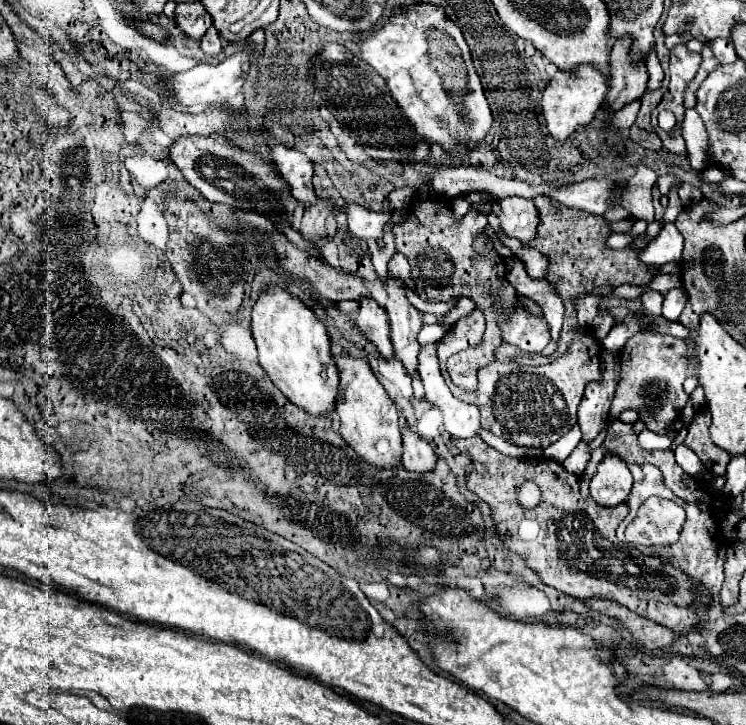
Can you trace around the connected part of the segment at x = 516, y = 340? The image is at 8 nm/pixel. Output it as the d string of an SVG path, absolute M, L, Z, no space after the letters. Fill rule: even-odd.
M515 306L513 316L509 316L509 318L499 316L497 320L503 330L503 340L521 348L527 354L541 352L551 340L547 320L543 316L535 318L519 306Z

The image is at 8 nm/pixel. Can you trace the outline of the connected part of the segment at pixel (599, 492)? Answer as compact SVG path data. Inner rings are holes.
M607 452L599 462L595 476L591 478L589 490L597 504L601 506L617 506L623 504L631 492L633 476L627 468L627 462L619 458L615 452Z

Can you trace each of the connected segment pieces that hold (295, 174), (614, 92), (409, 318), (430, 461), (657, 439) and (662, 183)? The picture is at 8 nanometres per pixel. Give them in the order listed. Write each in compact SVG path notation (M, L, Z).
M263 138L265 144L269 146L269 156L277 162L283 178L291 186L291 194L297 200L303 200L305 204L315 204L319 198L313 192L313 162L301 154L299 150L285 148L277 144L273 138Z
M623 38L617 40L613 46L613 52L609 56L609 92L601 104L601 110L621 110L633 100L639 100L647 88L647 68L643 62L631 64L629 62L631 52L631 40Z
M385 276L379 278L379 284L387 292L387 304L385 310L389 312L391 320L391 342L395 348L395 356L399 362L403 362L405 370L413 374L417 370L417 354L419 354L419 342L417 334L423 328L421 310L417 310L409 300L405 292L405 284L399 276Z
M407 424L401 428L403 432L403 466L407 470L415 470L415 472L423 472L423 470L431 470L435 464L435 450L429 446L429 442L425 442L421 436L417 436Z
M643 430L638 436L638 442L641 447L652 450L652 449L667 449L670 448L675 438L669 436L660 436L649 430Z
M667 174L657 179L656 186L663 195L668 195L673 187L679 187L681 181L673 174Z

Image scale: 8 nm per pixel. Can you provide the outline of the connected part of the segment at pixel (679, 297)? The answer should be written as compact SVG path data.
M682 287L670 290L665 296L662 304L662 315L669 321L677 321L688 297Z

